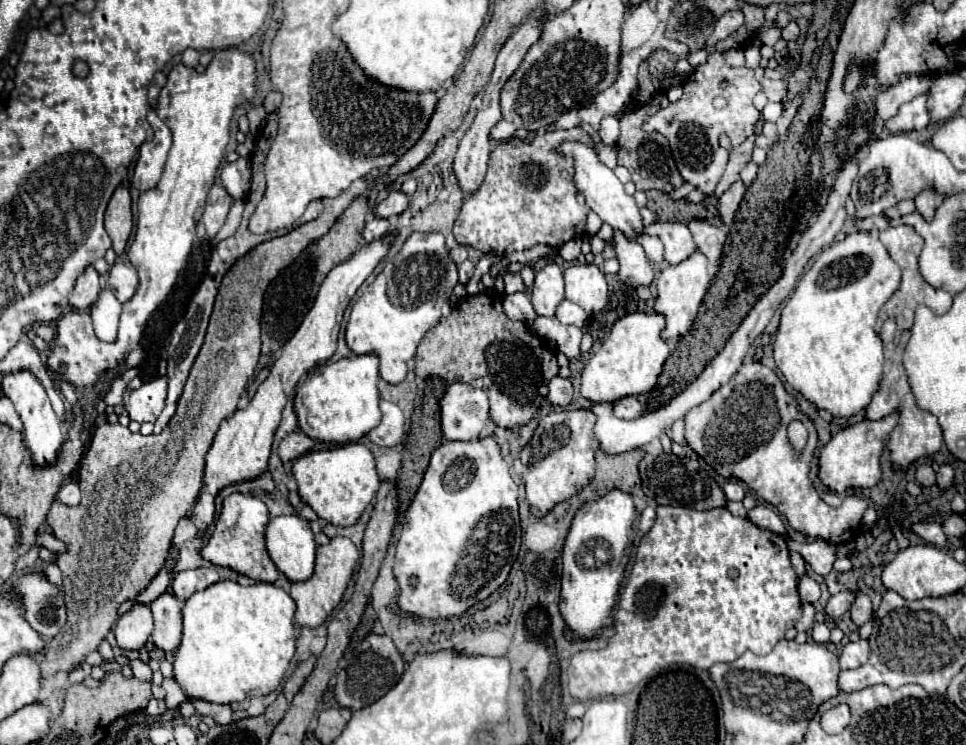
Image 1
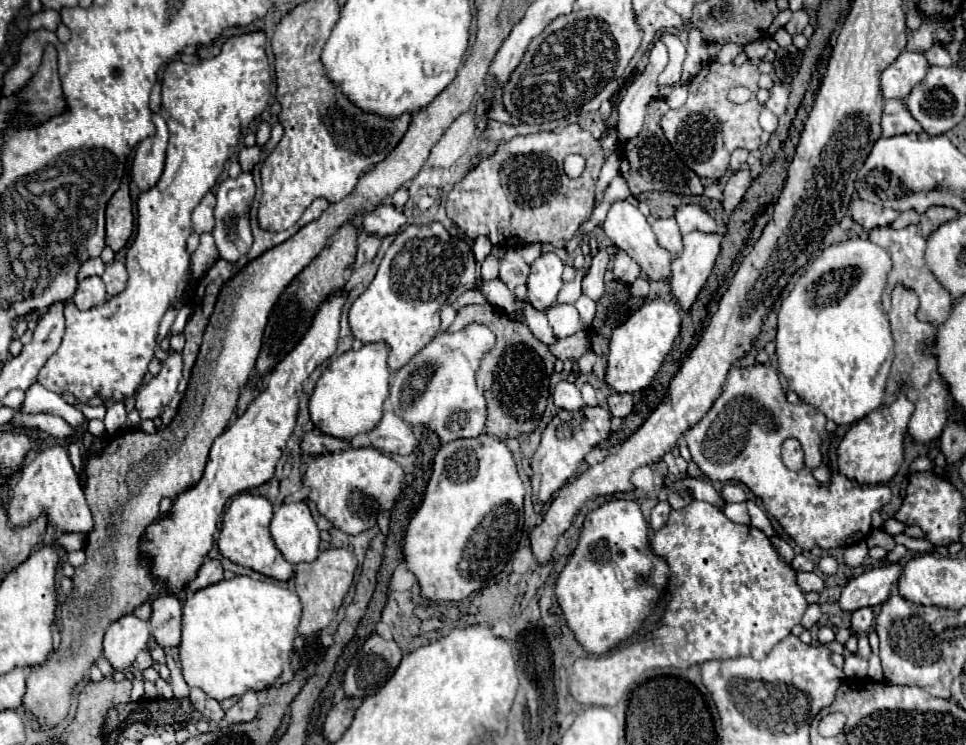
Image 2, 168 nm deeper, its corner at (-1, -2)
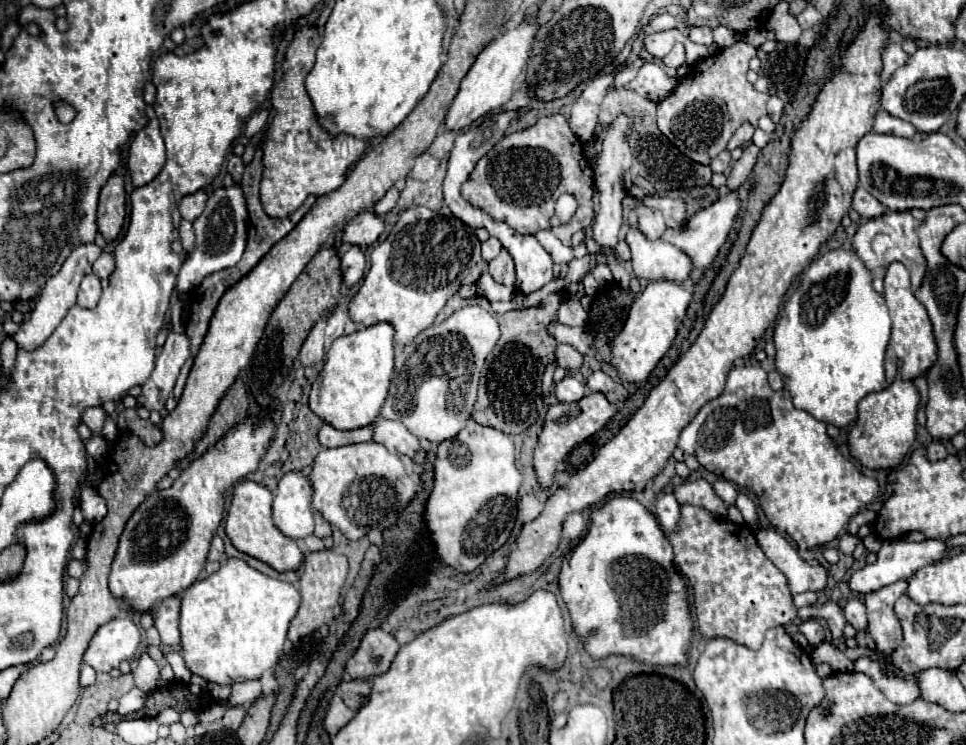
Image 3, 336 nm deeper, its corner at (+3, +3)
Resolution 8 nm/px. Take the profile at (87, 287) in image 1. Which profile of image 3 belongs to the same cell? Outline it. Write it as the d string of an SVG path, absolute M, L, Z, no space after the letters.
M85 275L85 279L81 281L81 287L79 287L77 305L93 309L97 305L99 297L101 297L101 281L95 275Z

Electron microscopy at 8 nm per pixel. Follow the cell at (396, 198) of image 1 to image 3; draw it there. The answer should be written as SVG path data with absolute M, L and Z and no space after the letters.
M363 211L359 213L357 217L353 217L347 227L345 227L345 233L343 233L343 241L345 243L351 243L351 245L373 245L379 235L383 233L385 229L385 223L383 219L375 213L375 211Z

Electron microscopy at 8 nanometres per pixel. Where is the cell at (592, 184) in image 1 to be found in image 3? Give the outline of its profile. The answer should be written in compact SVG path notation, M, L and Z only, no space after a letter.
M637 223L625 225L625 241L633 255L631 265L635 277L647 281L669 279L675 283L683 283L685 279L689 279L693 271L691 259L671 243L665 243L661 239L647 239Z

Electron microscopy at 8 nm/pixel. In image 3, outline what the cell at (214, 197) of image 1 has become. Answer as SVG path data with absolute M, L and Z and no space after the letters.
M197 191L197 193L193 193L193 195L183 197L181 203L179 203L181 217L187 219L187 221L195 221L195 219L203 213L205 201L207 201L207 193L205 193L205 191Z

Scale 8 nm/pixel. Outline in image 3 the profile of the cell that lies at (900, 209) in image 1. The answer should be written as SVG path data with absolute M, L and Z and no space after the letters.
M861 187L853 195L853 209L855 211L857 211L857 205L861 207L861 213L859 213L861 219L873 219L873 217L879 217L885 213L885 207L879 201L875 201L869 193L865 193L865 189L861 189Z

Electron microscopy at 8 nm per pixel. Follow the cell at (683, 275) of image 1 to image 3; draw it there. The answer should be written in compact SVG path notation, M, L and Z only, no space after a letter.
M739 191L725 193L711 207L697 211L683 227L679 227L679 229L667 229L667 233L661 239L667 241L667 243L671 243L671 245L675 245L685 255L689 255L691 263L693 263L693 269L707 269L711 265L711 261L715 259L719 247L725 243L725 239L727 239L733 223L739 217L739 209L741 207L743 207L743 203L739 199Z

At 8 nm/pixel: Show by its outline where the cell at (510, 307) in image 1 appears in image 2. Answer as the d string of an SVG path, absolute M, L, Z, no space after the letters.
M421 224L421 226L407 226L395 238L395 242L385 252L379 270L369 284L369 288L353 302L349 310L349 326L353 336L363 344L385 340L391 346L389 354L389 368L399 370L403 368L439 330L439 310L443 304L451 300L453 294L459 290L475 290L479 288L485 298L499 310L499 312L515 312L523 310L525 324L545 344L555 344L557 338L547 322L545 312L535 310L525 300L515 300L511 290L501 280L481 280L477 274L477 264L471 246L461 238L461 248L453 242L451 234L439 224Z

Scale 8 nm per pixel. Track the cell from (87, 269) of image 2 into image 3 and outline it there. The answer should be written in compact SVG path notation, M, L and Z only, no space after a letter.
M95 243L79 245L79 247L73 249L73 253L71 253L71 255L67 257L67 261L63 263L61 271L45 283L45 289L41 291L41 297L37 299L37 305L35 305L35 309L31 311L29 321L25 321L25 323L19 327L19 331L15 333L13 339L15 339L15 343L17 343L19 349L23 349L23 351L35 351L35 349L39 349L39 347L51 337L51 333L59 327L59 323L63 321L63 317L67 315L67 311L75 305L75 297L77 297L79 283L81 283L81 279L83 279L87 273L91 273L91 265L93 265L93 261L95 261L99 255L101 255L101 249L99 249Z

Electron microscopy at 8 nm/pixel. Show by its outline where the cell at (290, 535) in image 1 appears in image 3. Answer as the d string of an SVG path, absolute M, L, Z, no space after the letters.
M287 473L279 481L273 499L273 521L285 537L301 541L313 535L315 519L311 511L311 493L311 483L301 473Z

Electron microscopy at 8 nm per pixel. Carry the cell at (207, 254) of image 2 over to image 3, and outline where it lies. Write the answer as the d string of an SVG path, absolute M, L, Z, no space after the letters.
M181 221L179 233L181 233L181 243L183 243L183 249L185 249L185 257L189 257L193 253L193 249L195 249L195 231L193 231L193 225L189 221Z

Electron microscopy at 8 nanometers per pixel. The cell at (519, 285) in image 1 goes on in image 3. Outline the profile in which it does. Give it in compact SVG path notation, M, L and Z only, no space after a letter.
M501 249L501 253L493 261L489 261L489 273L501 285L515 285L513 257L505 249Z

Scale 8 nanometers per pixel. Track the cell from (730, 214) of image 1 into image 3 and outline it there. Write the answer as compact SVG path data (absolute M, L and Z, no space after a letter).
M755 145L745 147L743 157L731 167L731 173L729 173L727 185L725 185L727 191L737 191L737 189L741 189L741 187L747 183L749 173L751 173L755 161L757 161L757 155L759 155L759 149L757 149Z

